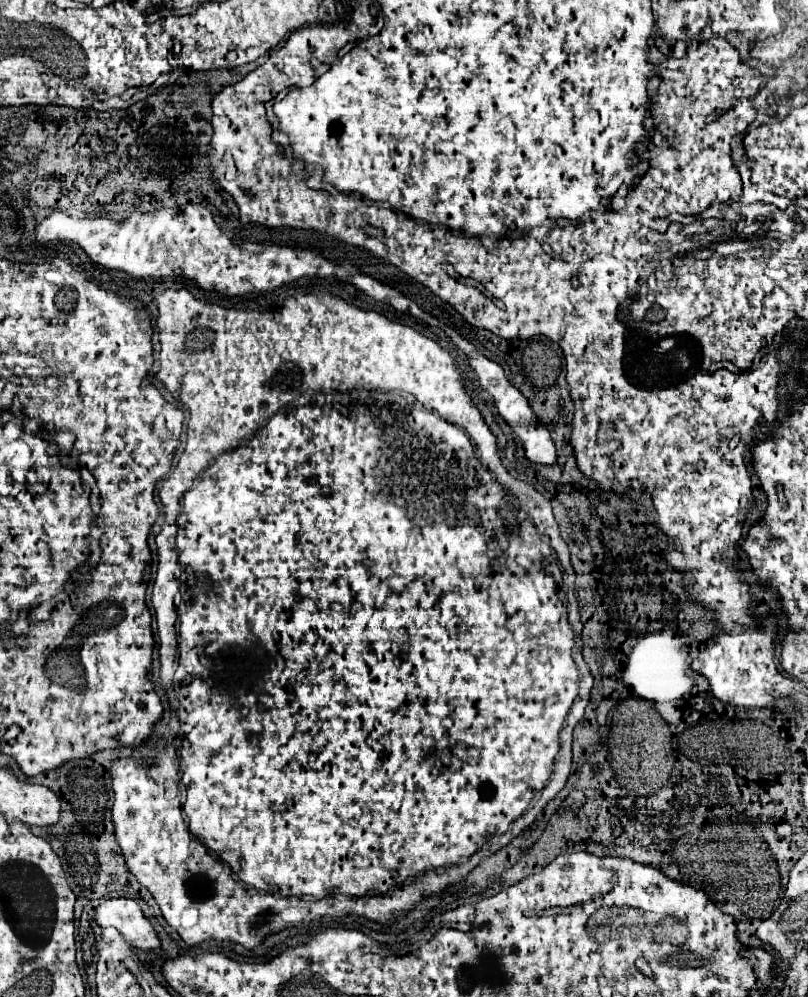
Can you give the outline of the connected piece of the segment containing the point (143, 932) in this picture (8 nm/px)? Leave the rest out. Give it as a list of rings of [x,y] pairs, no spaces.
[[[113,898],[103,900],[95,910],[95,918],[99,926],[117,928],[127,942],[131,942],[139,950],[161,952],[161,942],[151,922],[143,916],[143,910],[135,900]]]

